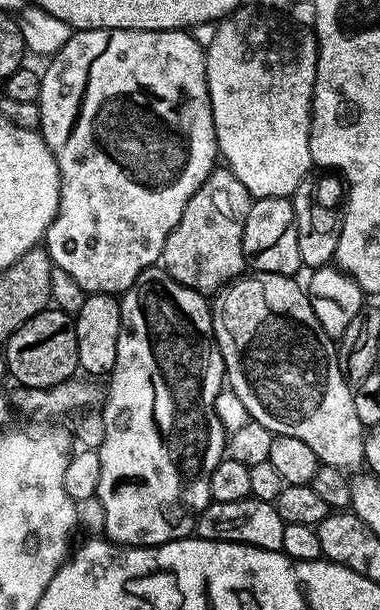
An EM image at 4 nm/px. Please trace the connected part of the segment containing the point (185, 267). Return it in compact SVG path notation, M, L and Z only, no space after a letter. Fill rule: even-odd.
M226 166L216 167L189 198L177 226L163 247L162 267L178 282L195 292L218 293L245 272L243 223L251 209L252 196Z

